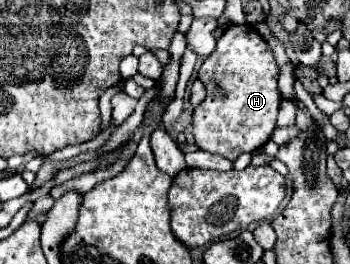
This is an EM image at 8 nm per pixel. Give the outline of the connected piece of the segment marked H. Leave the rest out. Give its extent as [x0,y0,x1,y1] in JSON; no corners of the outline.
[194,25,280,161]

